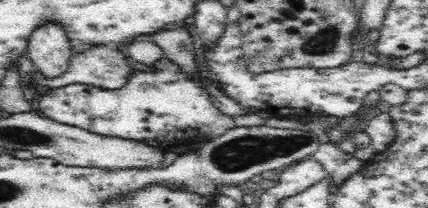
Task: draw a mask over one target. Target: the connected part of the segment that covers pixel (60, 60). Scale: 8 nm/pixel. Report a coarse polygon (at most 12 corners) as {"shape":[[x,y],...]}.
{"shape":[[55,21],[27,37],[29,59],[47,76],[66,69],[71,41]]}

